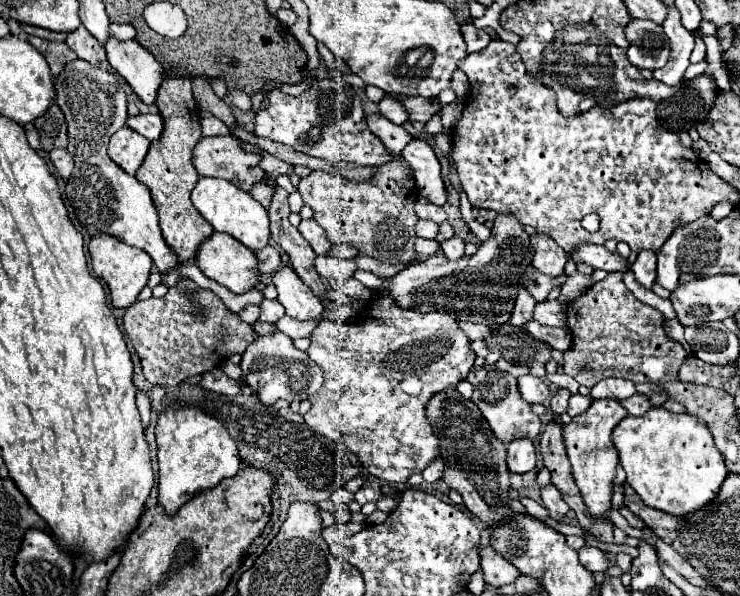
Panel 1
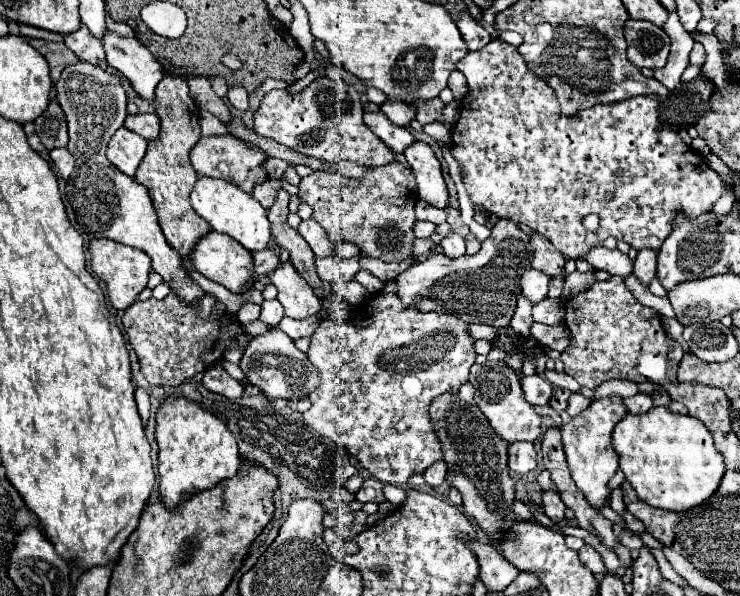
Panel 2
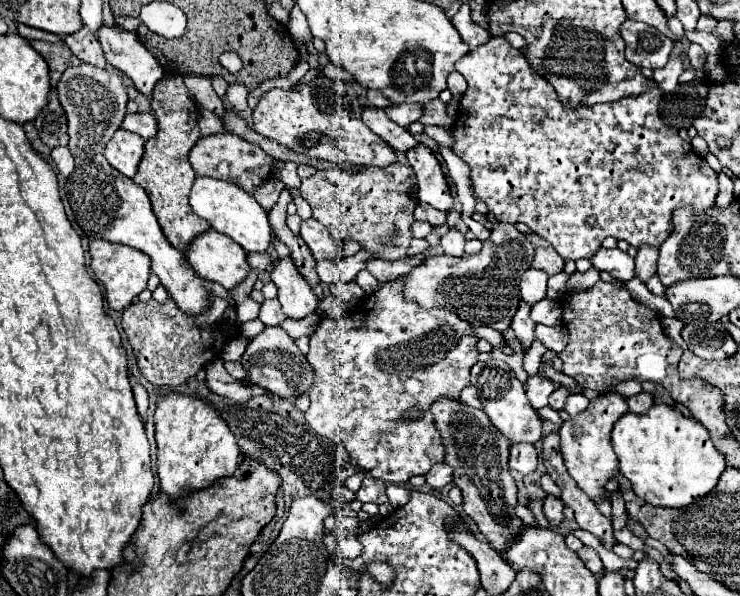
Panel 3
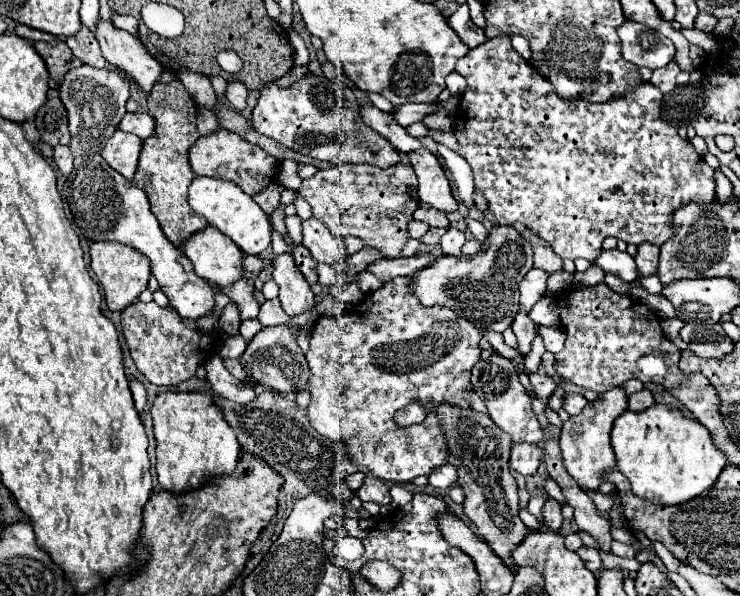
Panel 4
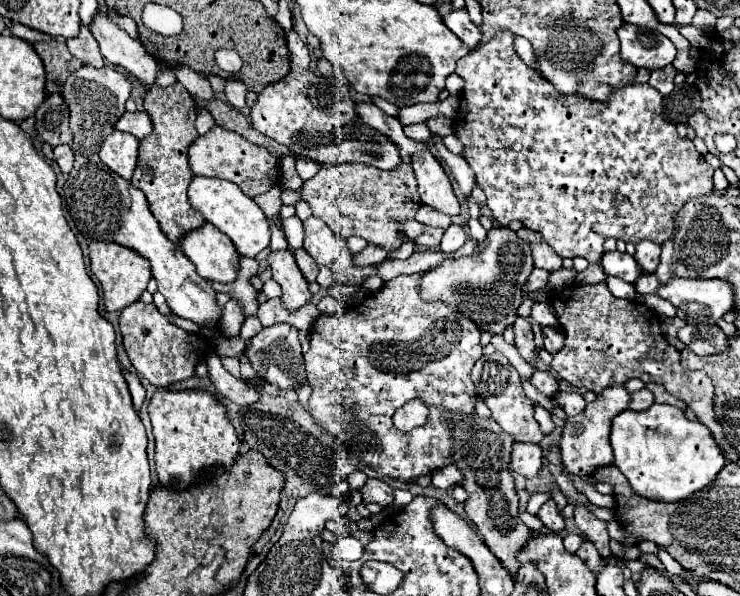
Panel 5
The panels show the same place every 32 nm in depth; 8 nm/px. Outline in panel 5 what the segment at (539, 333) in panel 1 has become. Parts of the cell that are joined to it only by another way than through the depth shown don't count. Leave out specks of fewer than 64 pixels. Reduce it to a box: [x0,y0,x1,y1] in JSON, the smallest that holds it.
[542,326,564,354]

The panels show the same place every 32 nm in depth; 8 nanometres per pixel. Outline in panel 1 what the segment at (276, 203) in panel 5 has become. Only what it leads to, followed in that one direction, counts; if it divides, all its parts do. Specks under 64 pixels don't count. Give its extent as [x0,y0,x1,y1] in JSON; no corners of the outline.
[250,182,274,208]

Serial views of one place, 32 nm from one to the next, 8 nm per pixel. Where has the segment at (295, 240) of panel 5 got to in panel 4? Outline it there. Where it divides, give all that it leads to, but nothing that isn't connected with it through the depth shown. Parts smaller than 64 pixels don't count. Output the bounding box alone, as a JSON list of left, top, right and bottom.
[284,216,302,244]

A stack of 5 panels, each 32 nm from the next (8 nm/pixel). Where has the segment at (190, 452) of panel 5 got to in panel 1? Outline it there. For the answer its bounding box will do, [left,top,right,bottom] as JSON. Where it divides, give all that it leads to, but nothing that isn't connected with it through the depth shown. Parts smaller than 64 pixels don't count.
[156,404,240,514]

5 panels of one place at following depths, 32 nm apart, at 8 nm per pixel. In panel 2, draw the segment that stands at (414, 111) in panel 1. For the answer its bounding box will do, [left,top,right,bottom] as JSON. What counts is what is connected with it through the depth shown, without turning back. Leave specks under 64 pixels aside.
[414,98,444,126]

